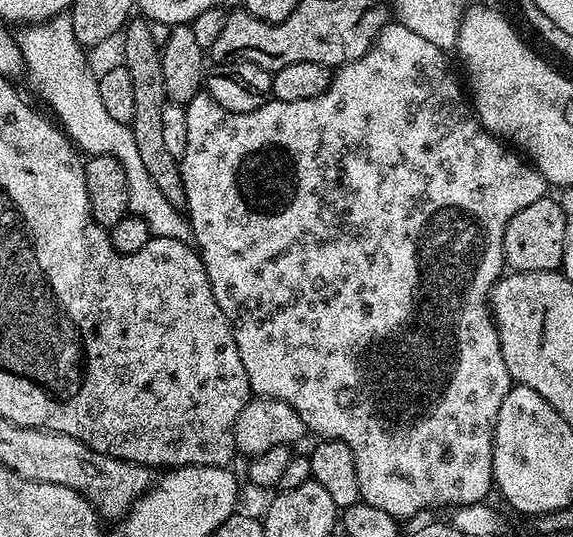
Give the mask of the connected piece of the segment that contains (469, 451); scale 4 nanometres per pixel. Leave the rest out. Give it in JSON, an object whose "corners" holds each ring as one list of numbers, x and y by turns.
{"corners":[[388,23,379,32,377,39,369,47,369,51,365,51,365,55,361,55,361,59,357,59,353,63,338,66,334,70,327,90,313,99,297,99,296,101,272,99,266,101,261,107,257,107,257,111,234,113,221,107,206,91,201,92,185,106,187,110,185,115,187,138,185,155,179,158,179,170,187,196,185,216,191,223,193,245,209,275,209,283,213,287,213,295,217,299,221,311,227,314,227,318,231,320,231,330,235,336,237,351,241,355,241,363,245,363,245,375,249,375,252,394,281,399,285,403,289,403,289,407,293,407,301,415,312,434,320,433,318,435,320,438,340,441,348,445,353,451,353,459,357,463,357,481,362,501,373,507,381,507,381,511,389,511,389,515,400,519,415,517,418,513,425,512,426,509,439,509,442,505,454,507,478,501,486,502,488,500,487,492,492,492,491,472,493,471,495,420,497,419,497,411,501,407,505,395,511,390,513,382,505,367,505,359,501,359,501,343,495,330,495,321,491,318,489,298,492,287,499,282,499,278,505,273,503,240,505,239,507,221,513,219,513,215,517,215,517,211,529,207,529,203,537,203,537,199,546,197,549,193,549,183,540,175,534,165,524,160,514,148,508,147,494,133,489,133,483,128,481,122,476,118,475,110,464,86,463,89,459,86,459,81,455,78,454,71,451,70,451,61,447,57,450,56,445,50,429,43,429,39,423,38,422,35,409,31,409,27,398,23]]}

